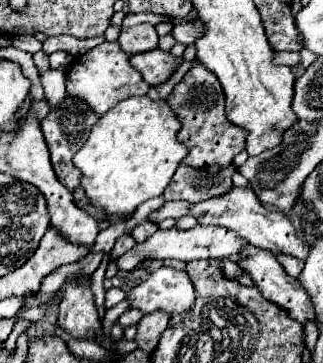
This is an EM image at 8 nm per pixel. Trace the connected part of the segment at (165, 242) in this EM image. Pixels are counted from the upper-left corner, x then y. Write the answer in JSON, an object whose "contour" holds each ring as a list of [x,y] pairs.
{"contour":[[[197,224],[191,230],[157,230],[153,236],[149,236],[145,242],[135,244],[129,252],[125,252],[123,256],[115,258],[117,268],[125,268],[125,270],[135,270],[139,260],[143,258],[177,258],[177,260],[199,260],[199,258],[229,258],[231,254],[239,252],[247,242],[243,238],[239,238],[233,230],[221,228],[221,226],[201,226]]]}

